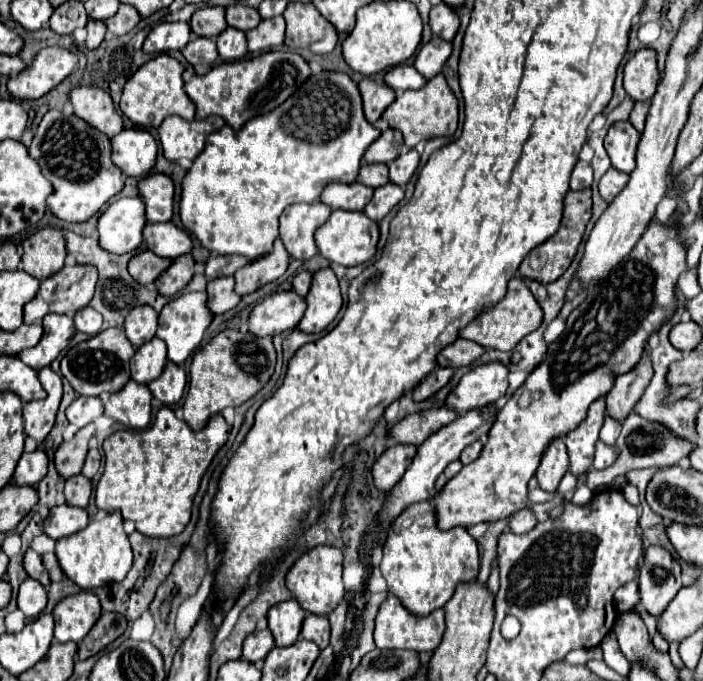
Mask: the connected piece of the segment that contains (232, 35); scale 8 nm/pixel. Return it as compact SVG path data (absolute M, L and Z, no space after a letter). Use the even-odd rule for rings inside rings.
M225 28L217 38L217 50L225 62L245 58L247 56L247 38L237 28Z

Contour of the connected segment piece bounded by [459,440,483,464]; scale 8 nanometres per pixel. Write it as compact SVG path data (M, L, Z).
M477 440L477 442L473 442L473 444L469 444L463 452L461 452L461 462L463 464L469 464L469 462L473 462L477 456L479 456L479 452L481 452L481 448L483 448L483 444Z

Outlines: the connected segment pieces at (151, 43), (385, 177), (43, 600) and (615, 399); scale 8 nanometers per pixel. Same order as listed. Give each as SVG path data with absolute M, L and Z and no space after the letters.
M161 22L145 38L143 52L163 54L171 50L181 50L191 40L191 28L187 22Z
M361 164L357 182L365 184L369 188L379 188L379 186L387 184L389 182L389 168L387 168L387 164Z
M27 578L21 586L19 586L19 596L17 596L17 606L19 610L27 616L27 618L35 618L43 612L47 604L47 590L43 588L41 582Z
M645 350L633 372L617 376L611 392L607 394L607 412L617 420L625 420L625 416L639 402L639 396L643 396L643 388L647 388L649 382L651 382L651 354L649 350Z

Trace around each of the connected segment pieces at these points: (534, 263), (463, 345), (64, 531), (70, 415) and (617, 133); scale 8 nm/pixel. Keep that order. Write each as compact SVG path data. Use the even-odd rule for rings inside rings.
M585 188L585 190L579 190L579 192L573 192L569 190L567 196L565 196L565 210L563 210L563 220L561 220L561 226L559 230L555 232L555 236L551 236L547 242L543 242L539 248L535 248L519 266L519 272L521 276L527 276L531 280L539 280L543 284L549 284L553 280L557 280L571 264L581 240L583 240L583 234L585 234L585 226L591 218L591 190Z
M457 338L453 344L449 344L447 348L443 348L437 356L437 364L439 366L451 366L451 368L459 368L459 366L469 366L471 362L475 362L481 354L485 352L483 346L465 340L465 338Z
M69 504L55 506L49 510L45 518L45 534L53 540L61 540L83 530L89 524L89 514L83 508L75 508Z
M77 396L75 402L67 408L67 420L77 428L87 426L89 422L97 420L101 414L103 414L103 404L99 398Z
M615 122L611 126L605 138L605 148L611 158L613 168L625 174L633 172L639 136L641 134L635 128L631 128L631 122Z

